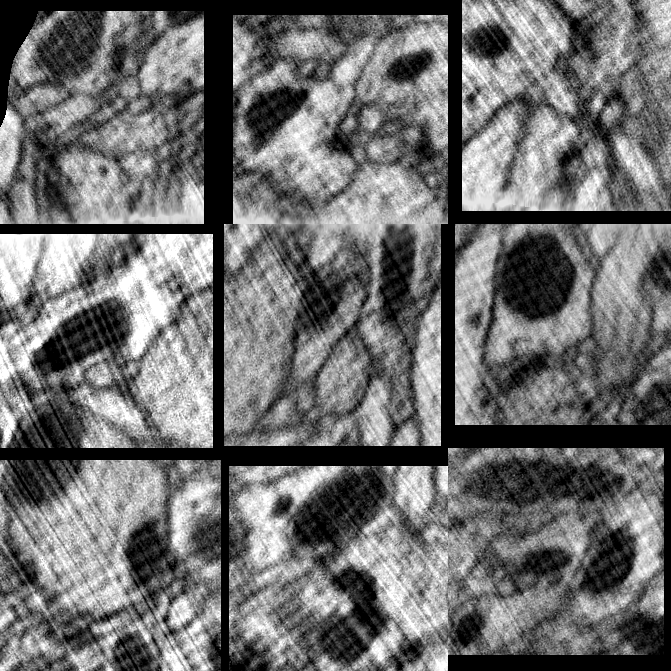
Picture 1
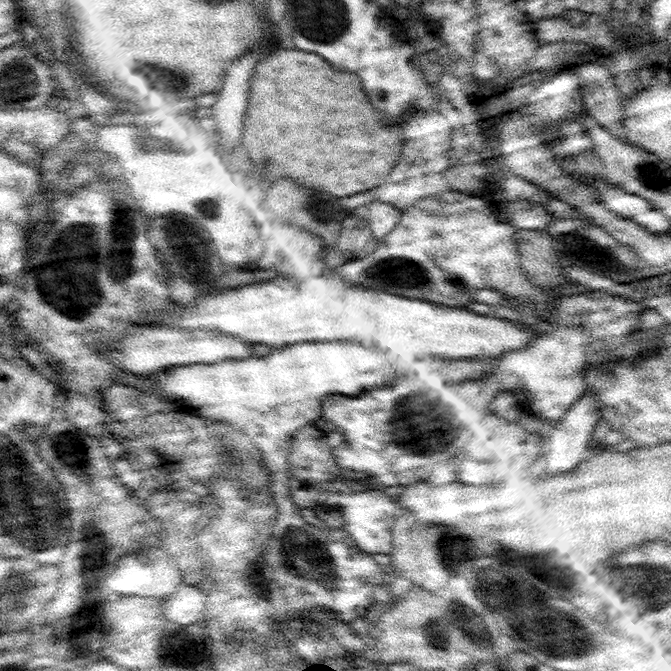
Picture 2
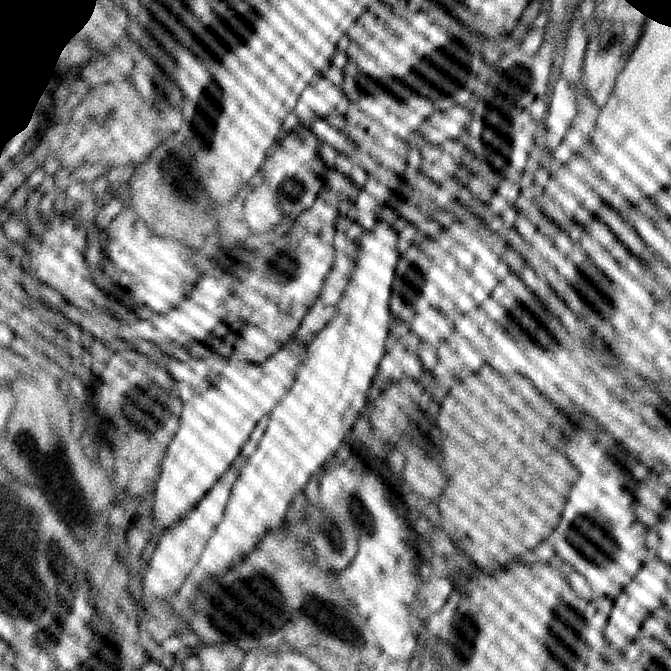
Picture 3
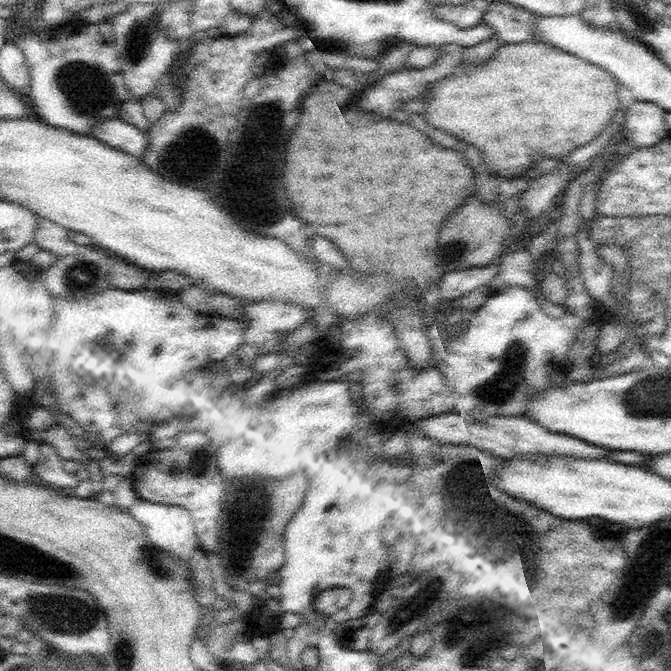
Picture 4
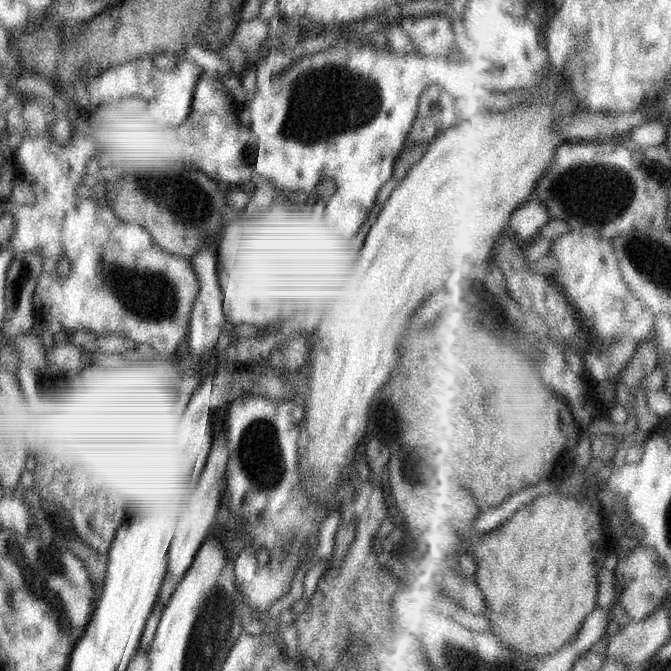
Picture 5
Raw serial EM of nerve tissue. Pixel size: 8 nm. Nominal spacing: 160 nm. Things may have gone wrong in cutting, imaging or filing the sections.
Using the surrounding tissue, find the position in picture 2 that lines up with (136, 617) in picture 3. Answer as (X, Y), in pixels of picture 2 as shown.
(22, 351)

